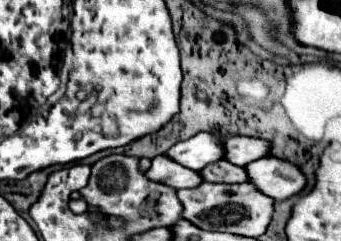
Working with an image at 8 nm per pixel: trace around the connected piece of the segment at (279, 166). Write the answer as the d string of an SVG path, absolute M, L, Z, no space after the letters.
M262 157L248 163L244 169L248 183L274 201L284 201L302 191L306 185L306 177L300 173L300 169L288 161Z

